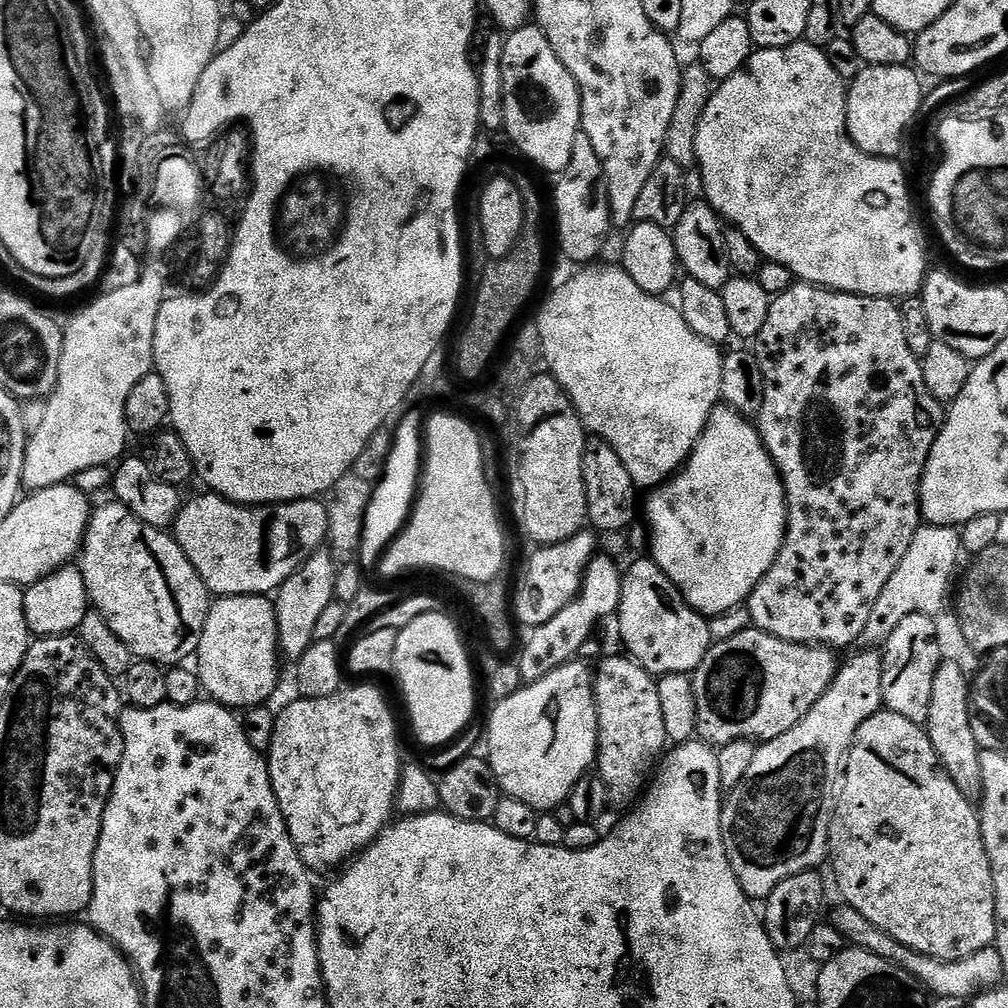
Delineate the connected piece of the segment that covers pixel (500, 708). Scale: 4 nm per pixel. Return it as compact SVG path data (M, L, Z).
M576 663L543 673L537 684L525 683L512 697L499 701L488 720L486 759L501 793L534 806L541 814L567 804L574 786L589 775L596 762L600 723L594 672L587 663Z

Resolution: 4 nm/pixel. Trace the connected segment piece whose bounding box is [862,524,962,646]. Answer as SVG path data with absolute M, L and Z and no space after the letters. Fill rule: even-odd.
M924 524L914 534L914 542L910 542L910 550L898 562L898 570L890 574L890 582L886 582L882 594L878 594L878 602L874 602L874 610L870 610L870 619L866 621L863 643L868 646L880 646L887 641L890 634L902 622L902 618L910 618L910 614L926 614L935 617L936 611L944 604L948 596L948 583L956 572L956 563L962 557L960 546L960 528L947 528Z

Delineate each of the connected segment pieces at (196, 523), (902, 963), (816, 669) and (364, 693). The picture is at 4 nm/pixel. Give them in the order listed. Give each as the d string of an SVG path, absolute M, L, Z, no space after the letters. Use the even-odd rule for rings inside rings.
M203 494L181 507L176 515L174 535L186 558L198 570L202 582L213 597L263 596L275 593L292 573L299 570L305 559L321 551L328 539L328 505L323 499L295 500L289 504L273 504L270 510L264 506L245 506L230 502L224 496Z
M841 903L839 907L833 910L830 923L840 931L851 947L861 948L870 954L878 954L878 958L886 958L891 964L906 970L920 983L920 987L933 997L941 996L944 1000L968 1002L979 992L988 992L991 988L1001 987L1005 983L1006 975L1003 972L1002 958L999 957L995 946L978 950L961 960L936 960L932 956L902 946L902 942L878 930L874 922L866 922L866 918L862 918L862 914L858 914L858 910L854 910L848 904Z
M748 627L725 641L713 643L706 658L691 673L696 703L696 736L713 746L729 744L735 740L763 742L773 740L790 730L826 694L838 671L837 653L824 646L795 644L774 638L761 628Z
M360 682L357 688L345 687L335 696L322 698L321 700L306 700L296 698L293 704L288 704L284 709L279 709L274 726L274 738L272 745L266 753L268 761L268 773L272 789L276 795L278 806L282 810L282 818L286 822L286 830L302 858L302 862L309 870L316 868L339 869L349 860L360 855L369 844L374 843L381 832L388 827L393 819L394 805L396 803L396 787L400 784L400 773L402 771L402 759L400 760L400 740L396 737L396 720L392 717L392 708L388 700L376 688L371 688L371 683Z

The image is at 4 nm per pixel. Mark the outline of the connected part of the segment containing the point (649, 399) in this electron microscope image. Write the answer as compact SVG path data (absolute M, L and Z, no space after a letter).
M588 266L577 271L580 273L570 277L561 288L554 289L549 294L548 301L541 306L540 317L536 316L534 321L541 332L542 360L544 364L548 363L547 371L563 386L565 394L572 400L585 429L591 435L593 432L597 441L609 444L614 450L614 454L618 454L618 458L622 458L622 466L626 466L637 489L655 490L665 480L672 479L684 467L684 463L688 461L688 455L694 450L710 414L716 409L717 404L721 403L720 387L722 386L724 356L717 345L706 342L706 338L698 338L698 334L694 334L694 330L690 330L690 326L686 326L684 315L680 313L679 307L675 303L667 304L667 299L652 296L646 290L642 290L642 286L638 286L638 282L634 282L634 278L630 278L630 274L625 272L623 267L596 267Z

